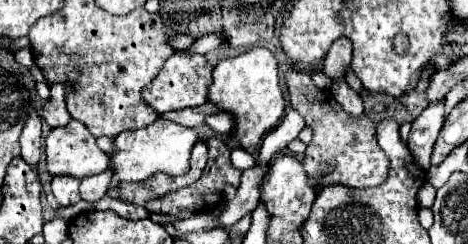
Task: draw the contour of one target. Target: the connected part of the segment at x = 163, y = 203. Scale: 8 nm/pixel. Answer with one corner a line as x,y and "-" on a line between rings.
205,138
205,144
209,148
209,160
207,160
207,168
203,172
203,176
187,186
187,188
181,188
177,192
169,192
169,196
161,196
161,200
151,200
149,204
145,204
145,208
149,212
155,212
155,214
171,214
171,216
177,216
181,220
197,214
197,212
209,212
211,208
215,208
217,202
221,202
223,198
223,186
233,186
237,188
239,186
239,178
241,178
241,170
233,168
231,160
229,160
229,150
225,148
225,142
221,138

